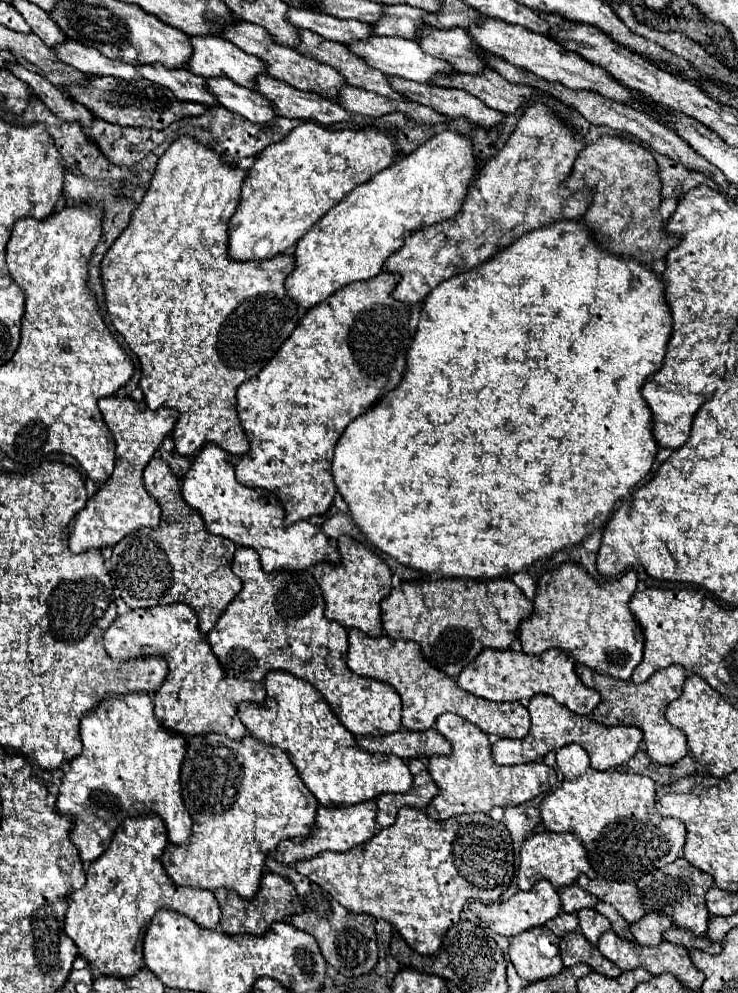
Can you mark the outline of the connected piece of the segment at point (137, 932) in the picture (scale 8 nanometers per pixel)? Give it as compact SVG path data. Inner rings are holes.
M155 813L127 817L117 827L109 849L87 865L87 883L67 897L65 933L79 947L79 955L95 965L101 975L131 977L141 969L145 929L159 909L183 913L205 929L215 929L219 923L219 905L213 893L177 887L169 881L161 865L165 841L165 823Z

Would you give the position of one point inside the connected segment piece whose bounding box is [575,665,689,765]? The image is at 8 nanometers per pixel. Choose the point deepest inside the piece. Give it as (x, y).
(622, 702)

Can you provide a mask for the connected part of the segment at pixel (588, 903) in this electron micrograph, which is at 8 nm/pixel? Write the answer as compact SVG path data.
M577 883L567 885L567 887L559 887L557 893L561 897L561 905L563 905L561 909L565 913L577 913L579 909L595 907L595 903L597 903L597 897L593 897L591 893L581 889Z

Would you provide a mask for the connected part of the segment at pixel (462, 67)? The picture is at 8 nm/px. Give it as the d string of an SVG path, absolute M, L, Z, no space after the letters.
M425 25L425 29L421 29L421 37L415 41L421 43L421 49L425 49L425 53L449 61L461 73L481 73L487 67L481 57L483 49L471 41L465 29L447 31Z

